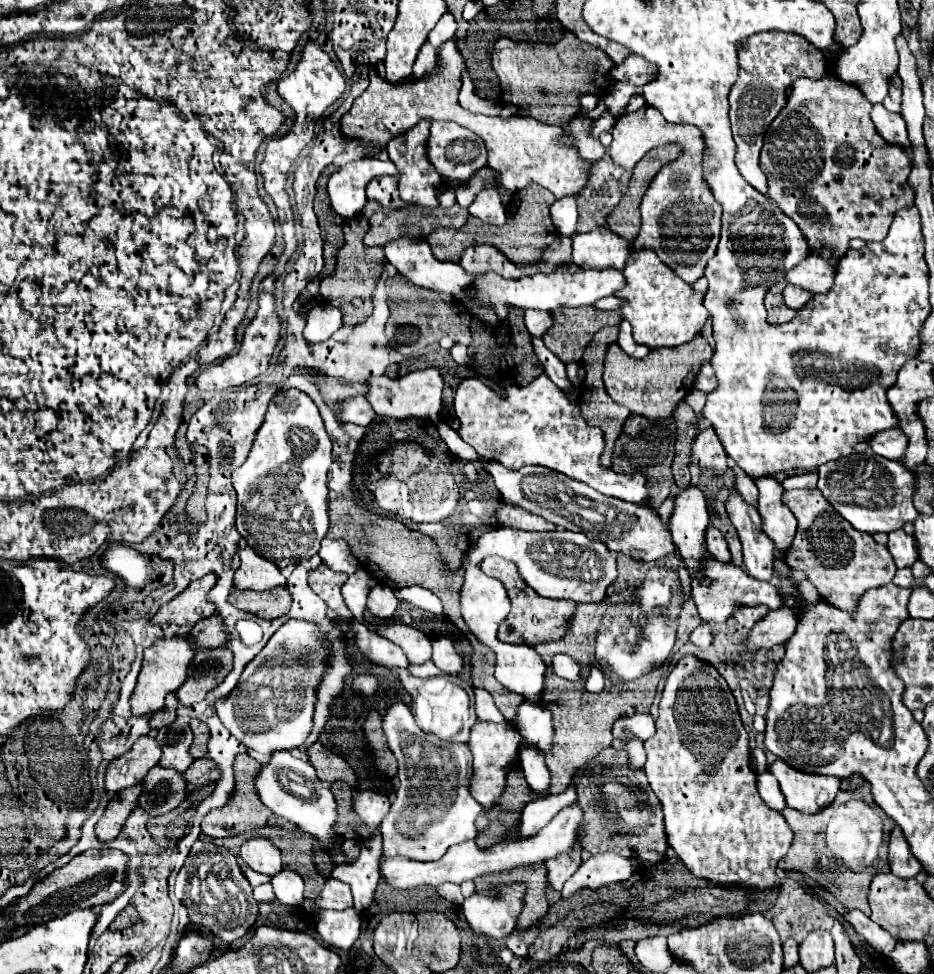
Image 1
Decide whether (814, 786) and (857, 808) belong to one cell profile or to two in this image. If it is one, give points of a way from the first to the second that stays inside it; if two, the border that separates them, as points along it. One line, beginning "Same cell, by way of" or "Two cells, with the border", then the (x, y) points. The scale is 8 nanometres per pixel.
Two cells, with the border (787, 807), (804, 814), (817, 814), (835, 800), (841, 789)

